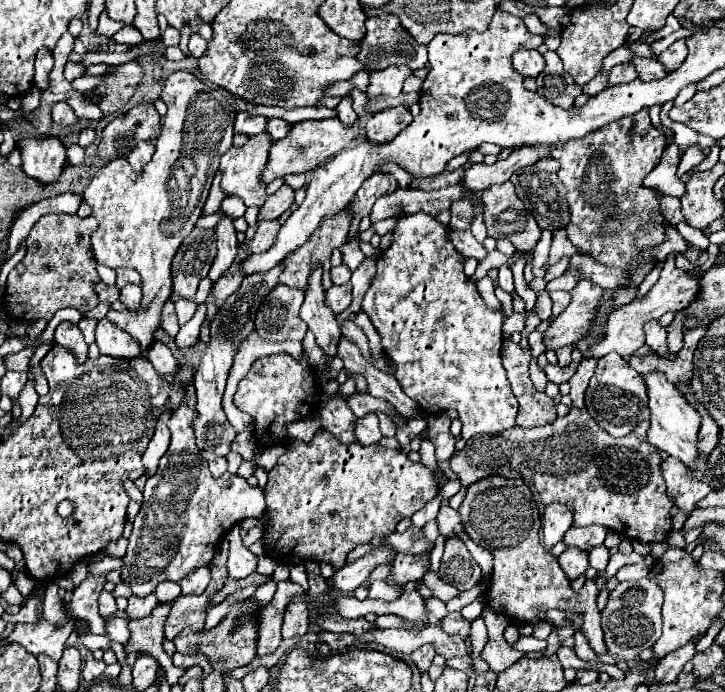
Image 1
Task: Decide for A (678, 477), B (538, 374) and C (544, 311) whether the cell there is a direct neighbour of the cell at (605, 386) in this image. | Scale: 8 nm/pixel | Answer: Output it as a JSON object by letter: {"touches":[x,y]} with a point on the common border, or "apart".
{"A":"apart","B":"apart","C":"apart"}

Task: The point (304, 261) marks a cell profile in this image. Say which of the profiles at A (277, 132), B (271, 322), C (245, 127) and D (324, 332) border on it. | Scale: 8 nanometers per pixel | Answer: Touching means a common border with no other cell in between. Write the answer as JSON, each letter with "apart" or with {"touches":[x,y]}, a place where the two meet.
{"A":"apart","B":{"touches":[292,286]},"C":"apart","D":{"touches":[309,274]}}

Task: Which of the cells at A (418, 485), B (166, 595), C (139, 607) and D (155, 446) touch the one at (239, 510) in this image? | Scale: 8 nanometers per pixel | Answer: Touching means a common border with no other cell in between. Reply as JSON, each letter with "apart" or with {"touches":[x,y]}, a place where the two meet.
{"A":{"touches":[265,502]},"B":{"touches":[164,581]},"C":{"touches":[142,596]},"D":{"touches":[168,445]}}

